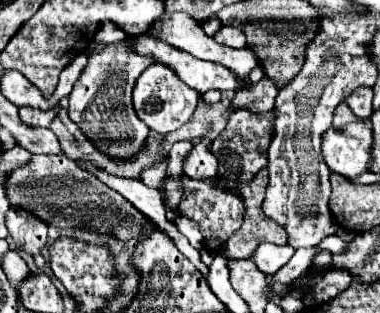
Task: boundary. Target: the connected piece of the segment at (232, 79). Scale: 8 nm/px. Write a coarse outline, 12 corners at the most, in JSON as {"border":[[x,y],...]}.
{"border":[[149,34],[129,38],[137,54],[171,68],[197,94],[239,90],[237,74],[191,58]]}

